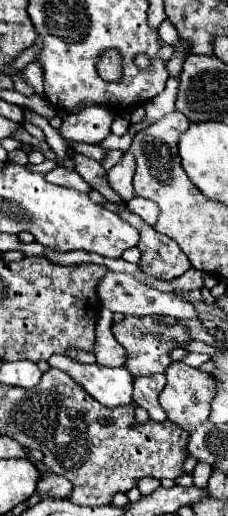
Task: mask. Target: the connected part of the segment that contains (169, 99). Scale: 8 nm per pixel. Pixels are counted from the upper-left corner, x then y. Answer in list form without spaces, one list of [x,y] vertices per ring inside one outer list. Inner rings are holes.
[[[170,77],[168,83],[166,83],[166,89],[164,89],[158,97],[154,97],[152,101],[146,101],[146,103],[144,103],[144,109],[146,109],[144,125],[148,125],[150,121],[160,119],[162,115],[174,111],[176,93],[178,93],[178,79],[176,79],[176,77]]]

